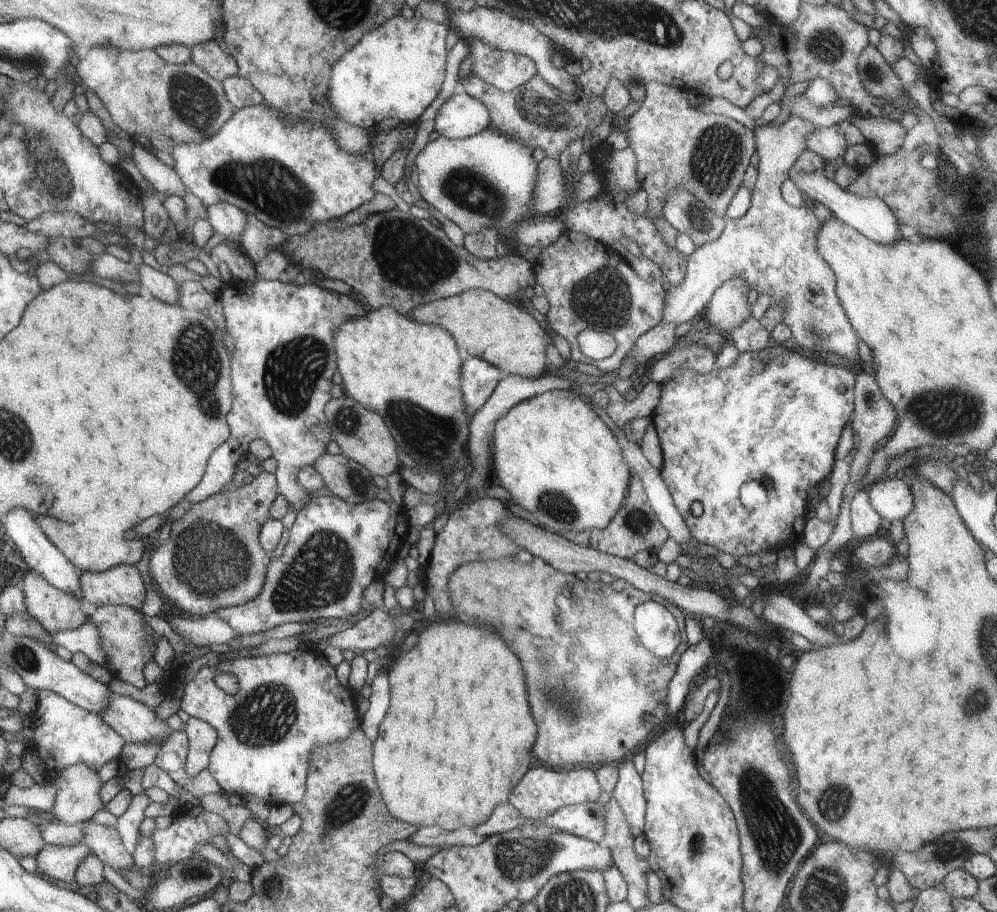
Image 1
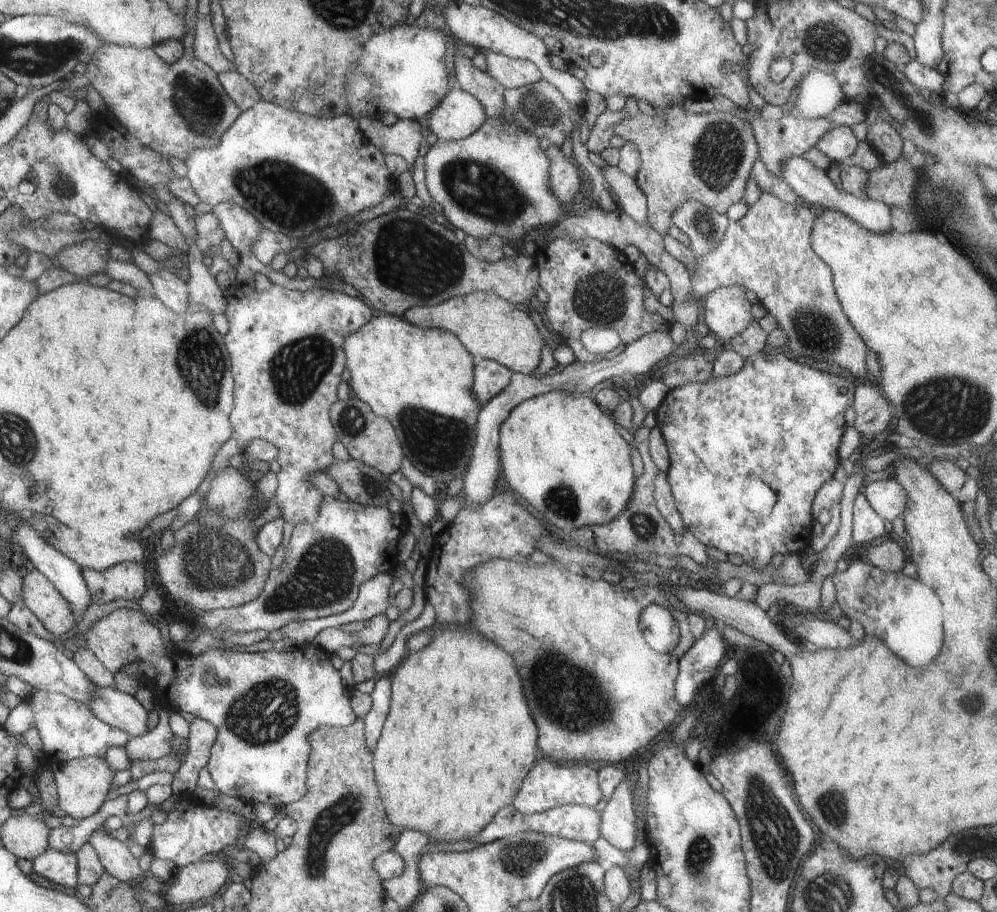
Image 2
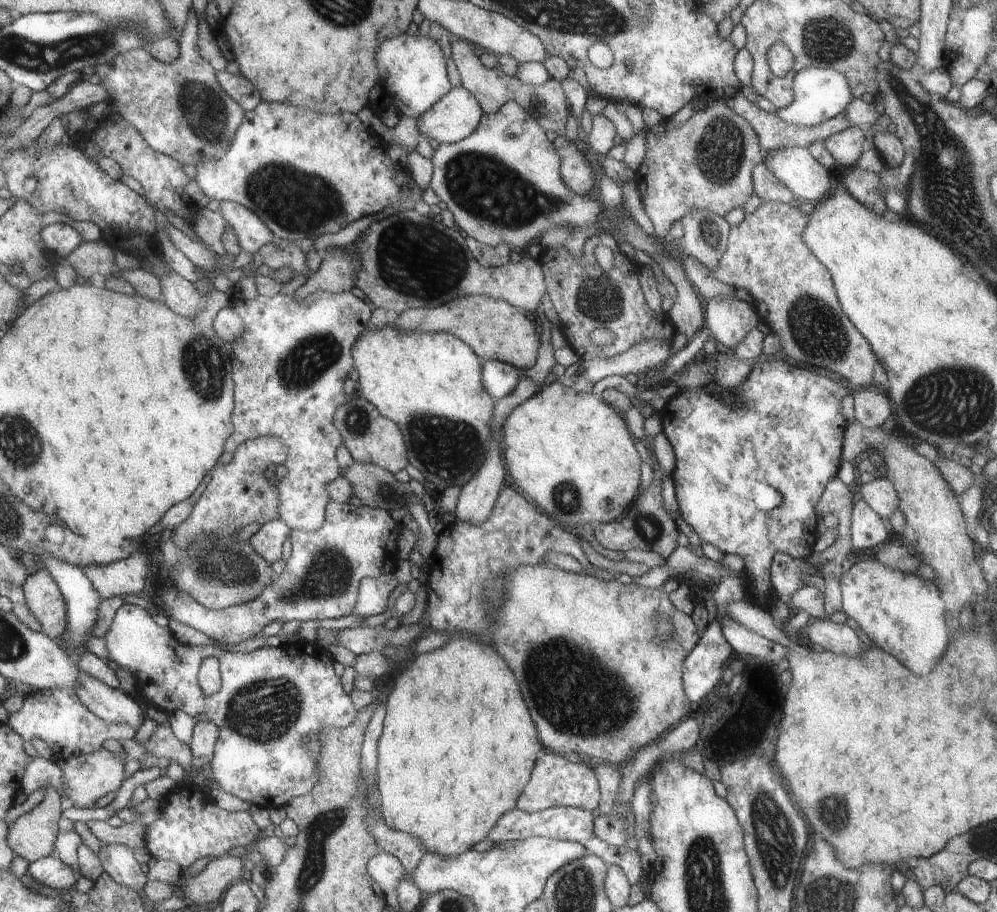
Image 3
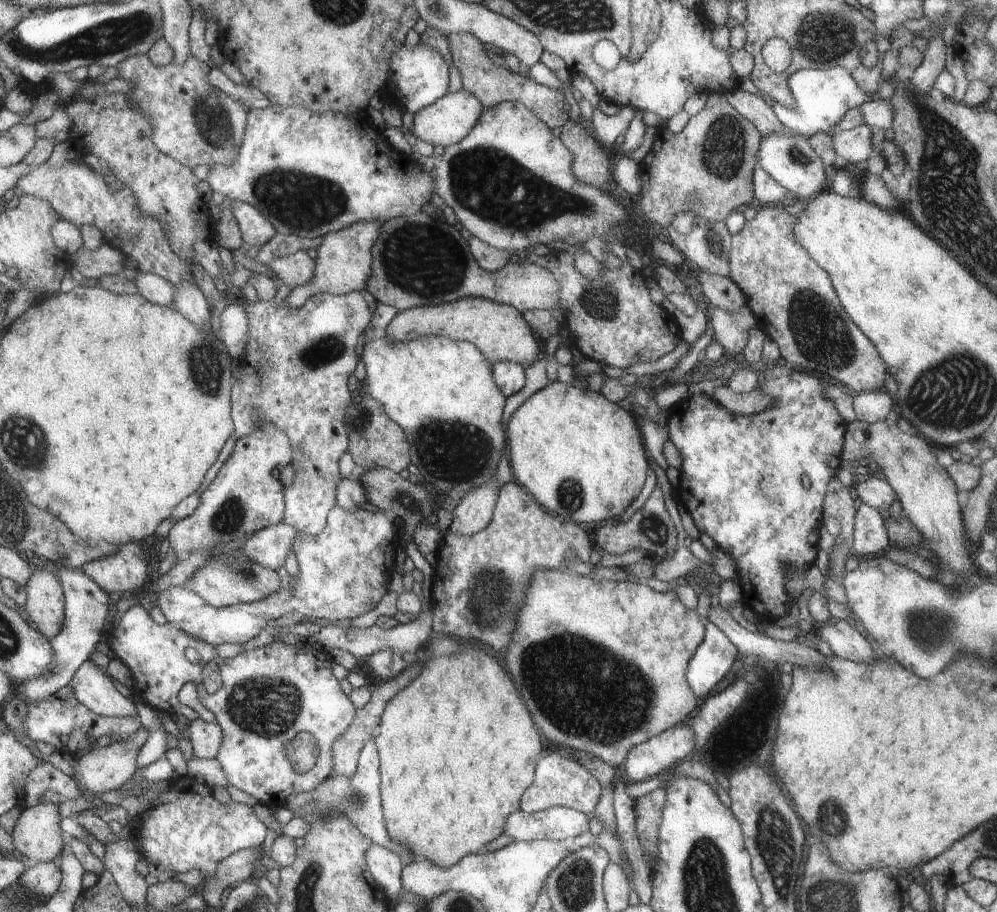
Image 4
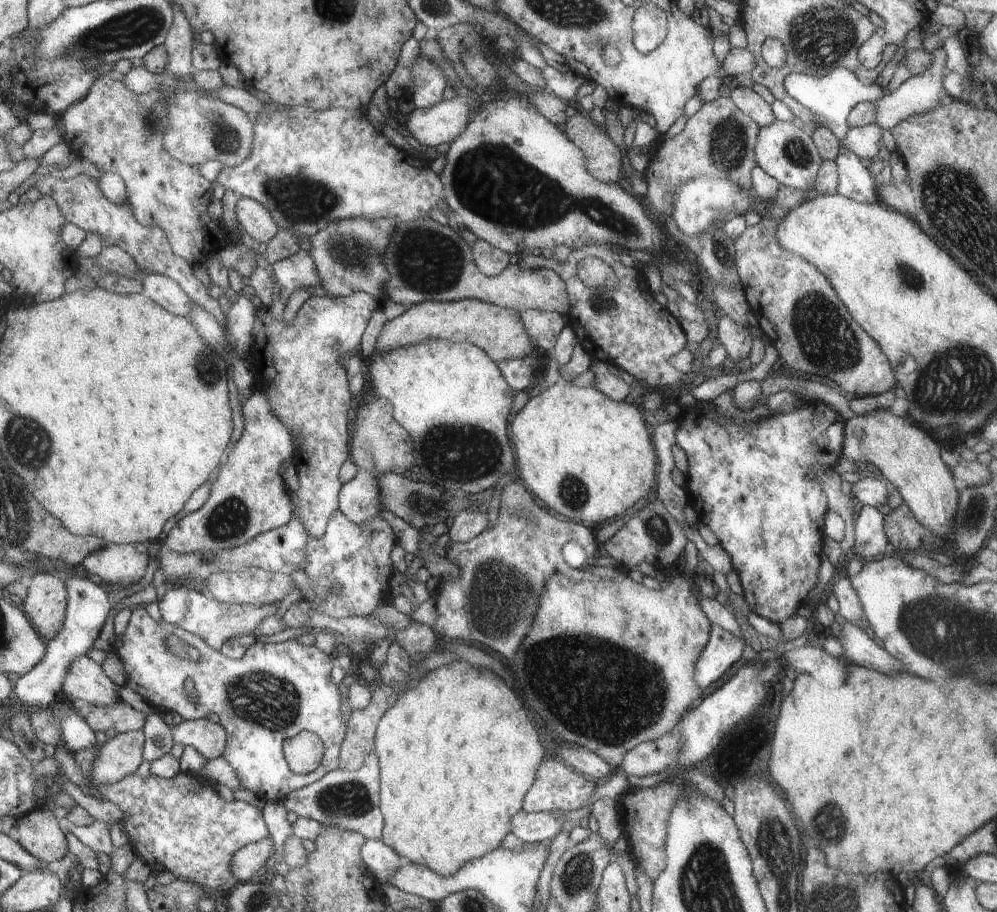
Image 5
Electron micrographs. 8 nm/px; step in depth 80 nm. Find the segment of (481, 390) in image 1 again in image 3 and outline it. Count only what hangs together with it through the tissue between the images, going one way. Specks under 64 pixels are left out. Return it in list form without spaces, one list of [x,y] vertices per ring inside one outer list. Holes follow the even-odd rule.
[[[481,359],[481,366],[485,390],[496,402],[510,395],[523,378],[518,368],[501,361]]]

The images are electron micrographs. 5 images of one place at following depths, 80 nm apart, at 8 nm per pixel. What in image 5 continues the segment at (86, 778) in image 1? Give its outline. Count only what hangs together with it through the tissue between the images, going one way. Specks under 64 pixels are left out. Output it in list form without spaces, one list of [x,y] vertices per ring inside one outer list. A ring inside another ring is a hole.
[[[143,730],[117,734],[100,746],[89,780],[106,786],[136,773],[143,763],[144,744]]]

